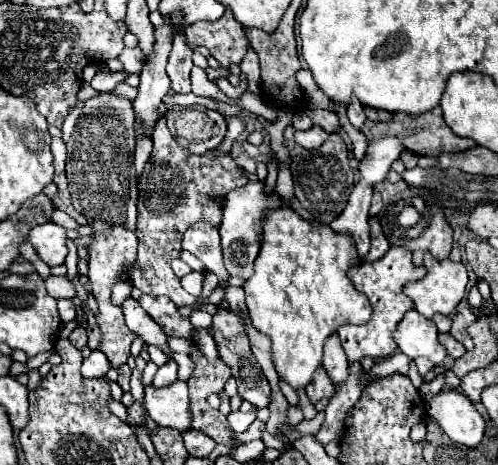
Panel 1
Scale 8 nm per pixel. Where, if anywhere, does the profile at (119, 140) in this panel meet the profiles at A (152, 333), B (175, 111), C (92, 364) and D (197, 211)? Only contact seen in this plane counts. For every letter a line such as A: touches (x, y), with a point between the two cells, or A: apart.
A: touches (126, 323)
B: apart
C: touches (106, 357)
D: touches (136, 227)

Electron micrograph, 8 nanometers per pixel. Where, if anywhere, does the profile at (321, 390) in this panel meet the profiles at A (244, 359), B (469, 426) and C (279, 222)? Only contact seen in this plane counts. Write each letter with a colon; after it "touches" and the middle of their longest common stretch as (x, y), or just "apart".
A: apart
B: apart
C: touches (312, 376)

